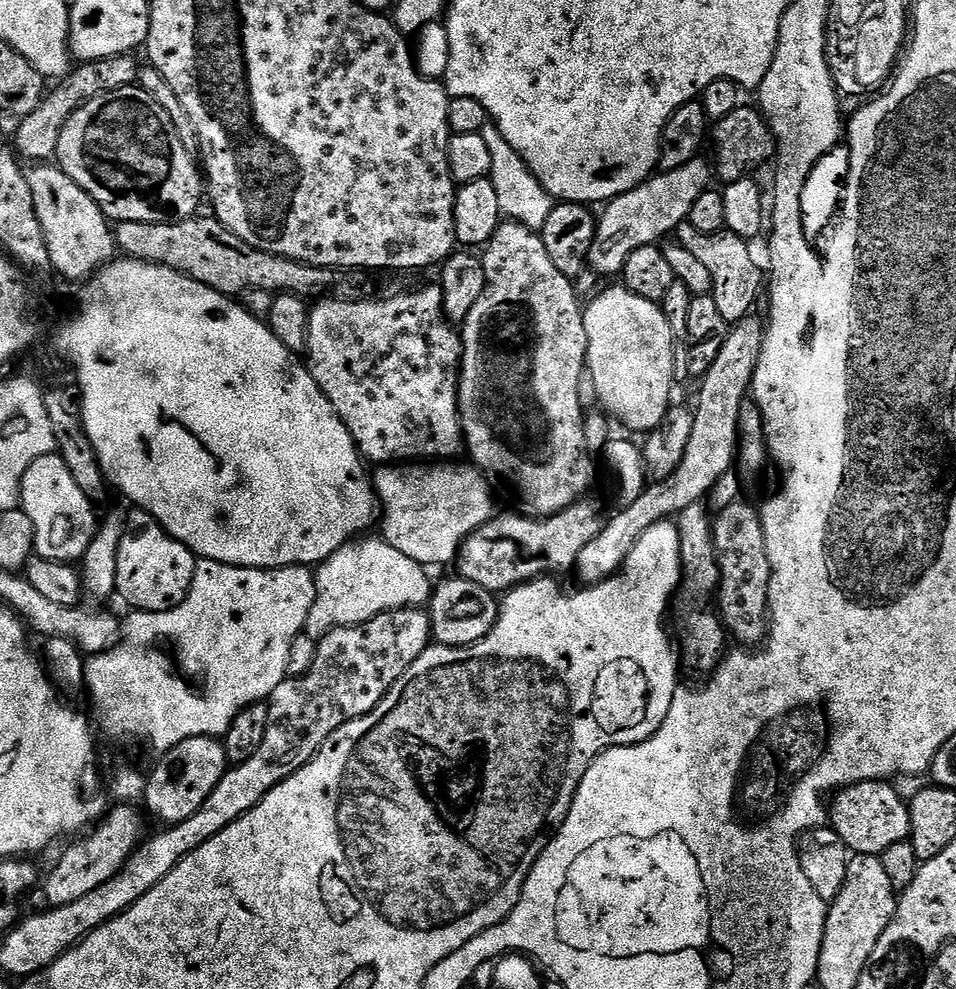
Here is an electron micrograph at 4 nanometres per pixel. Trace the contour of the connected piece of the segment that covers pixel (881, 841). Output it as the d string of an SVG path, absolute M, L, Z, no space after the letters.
M887 779L864 780L861 784L850 784L847 788L841 788L831 797L830 800L830 826L842 838L842 842L847 846L849 853L858 856L878 856L890 846L898 842L908 840L910 834L910 810L908 800L900 797L891 788Z

